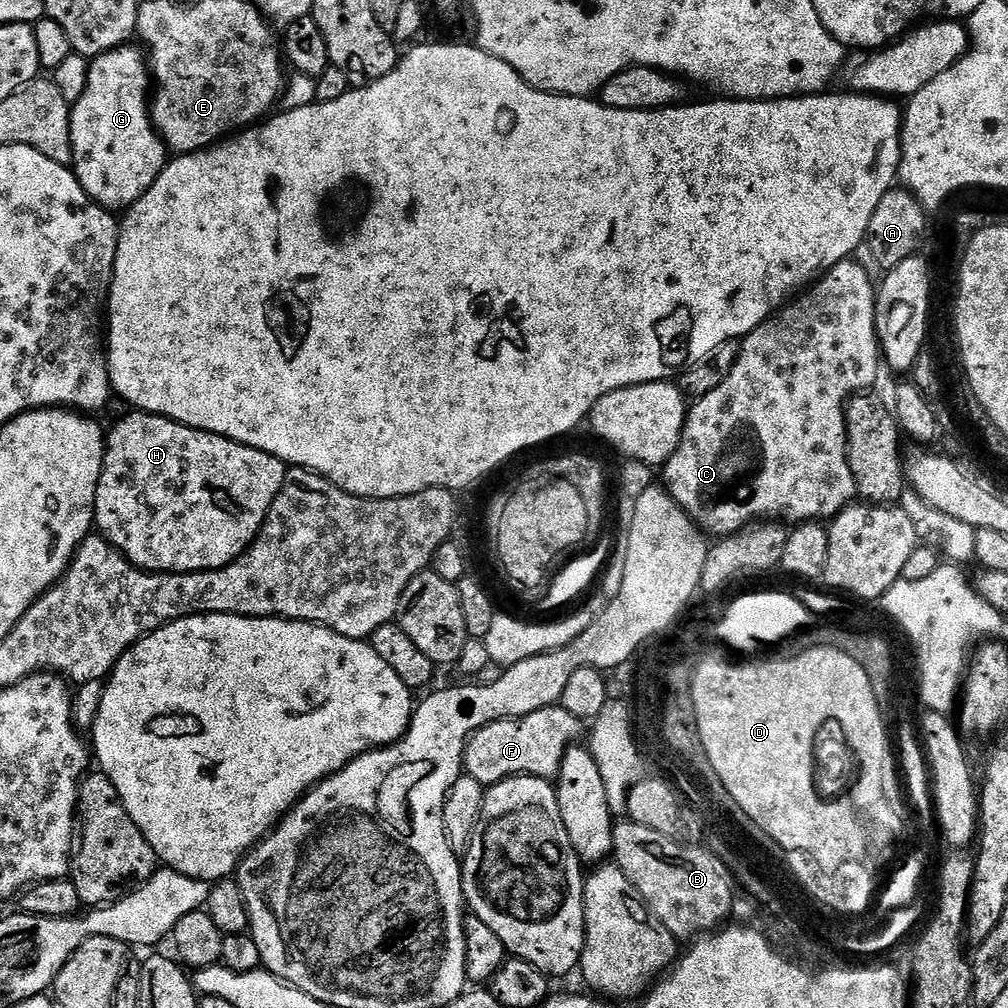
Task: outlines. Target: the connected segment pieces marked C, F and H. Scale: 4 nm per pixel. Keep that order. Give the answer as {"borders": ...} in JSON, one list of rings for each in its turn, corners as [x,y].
{"borders":[[[[849,258],[843,260],[841,264],[835,264],[833,268],[824,273],[819,280],[815,281],[803,294],[797,295],[787,306],[780,309],[775,316],[771,316],[769,320],[763,320],[753,332],[743,337],[740,340],[740,353],[734,362],[734,370],[730,370],[730,374],[726,378],[726,382],[722,382],[722,386],[718,386],[714,390],[710,390],[710,394],[706,394],[702,399],[695,401],[689,407],[688,417],[684,419],[684,429],[682,430],[682,438],[678,442],[678,446],[674,450],[674,454],[662,466],[664,472],[664,480],[662,480],[663,487],[667,493],[672,496],[677,507],[685,512],[691,522],[696,525],[701,533],[707,534],[709,532],[712,538],[725,538],[733,536],[736,532],[743,532],[745,528],[757,522],[787,522],[792,526],[799,526],[809,522],[828,522],[832,517],[838,515],[844,508],[849,507],[857,499],[856,483],[854,482],[854,474],[850,470],[848,462],[848,436],[845,434],[846,424],[844,422],[844,410],[849,400],[857,394],[864,394],[869,391],[868,388],[880,376],[880,368],[882,369],[882,353],[880,351],[880,342],[876,338],[876,293],[877,289],[874,287],[874,280],[868,277],[868,272],[860,264],[855,264],[855,259]]],[[[559,706],[543,708],[534,714],[520,716],[517,720],[488,723],[468,739],[463,771],[485,786],[510,780],[513,776],[552,782],[560,773],[565,752],[579,741],[576,739],[583,732],[585,735],[585,725]]],[[[135,410],[129,413],[129,416],[122,417],[112,429],[109,427],[106,432],[104,469],[98,478],[98,494],[96,495],[95,531],[109,544],[116,547],[124,555],[125,560],[129,560],[135,568],[140,568],[143,572],[213,572],[234,562],[250,547],[252,539],[260,533],[266,514],[284,485],[286,465],[262,450],[254,450],[245,444],[228,440],[225,436],[179,424],[165,416],[155,416],[149,412]]]]}

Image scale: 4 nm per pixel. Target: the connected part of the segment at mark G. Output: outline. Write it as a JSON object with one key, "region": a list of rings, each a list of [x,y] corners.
{"region":[[[125,46],[89,63],[86,90],[71,105],[72,163],[82,190],[109,210],[127,210],[162,174],[170,153],[152,126],[150,64],[139,47]]]}

